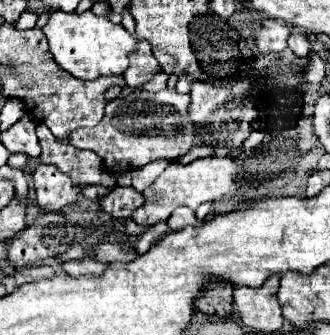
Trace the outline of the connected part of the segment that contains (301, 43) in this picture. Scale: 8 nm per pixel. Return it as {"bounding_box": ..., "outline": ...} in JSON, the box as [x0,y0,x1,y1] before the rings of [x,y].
{"bounding_box":[289,32,309,58],"outline":[[[293,32],[289,36],[289,50],[297,56],[297,58],[305,58],[309,54],[309,40],[305,34],[301,32]]]}

